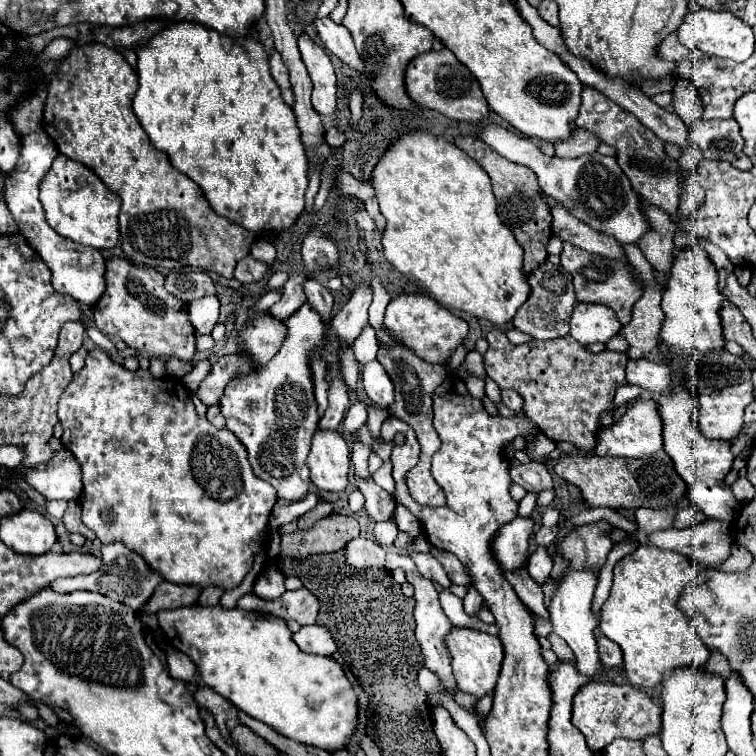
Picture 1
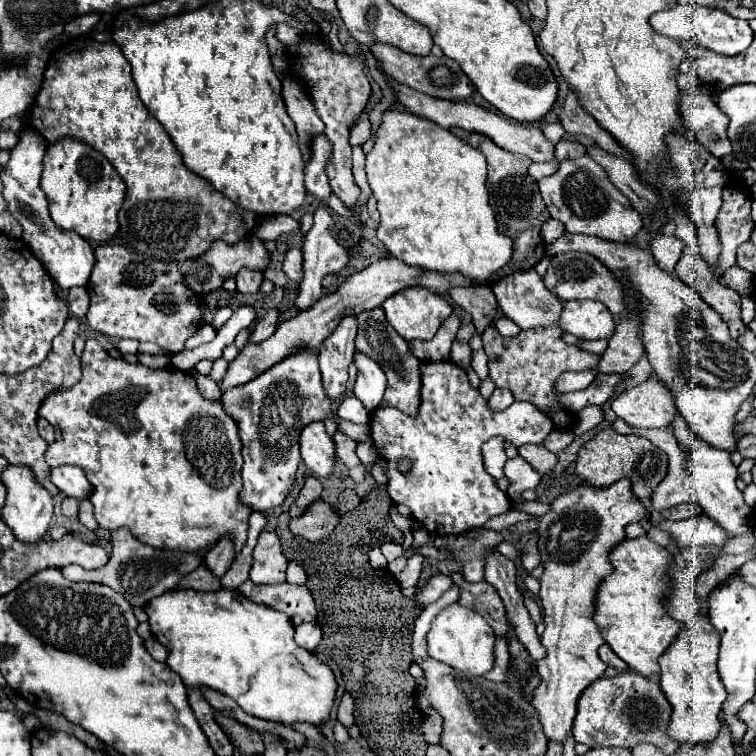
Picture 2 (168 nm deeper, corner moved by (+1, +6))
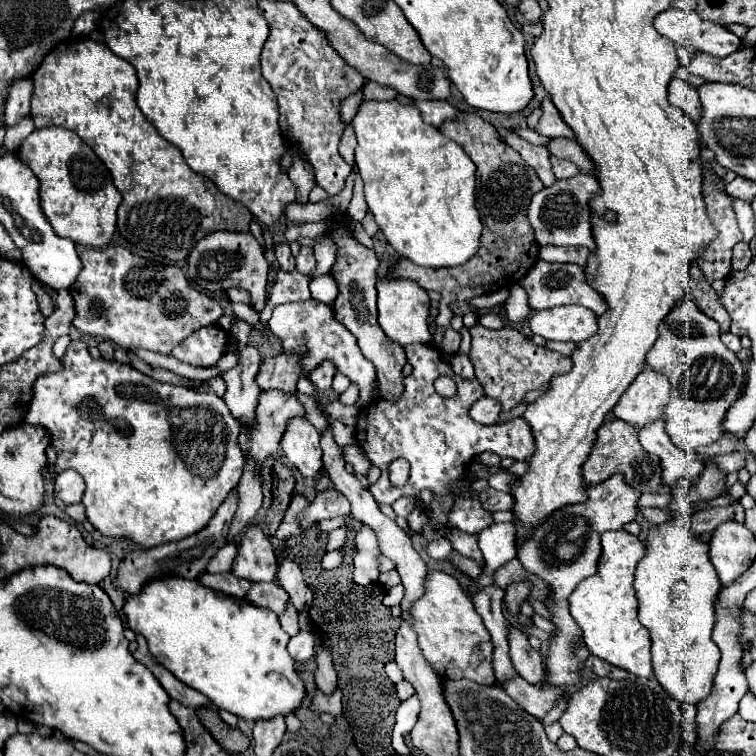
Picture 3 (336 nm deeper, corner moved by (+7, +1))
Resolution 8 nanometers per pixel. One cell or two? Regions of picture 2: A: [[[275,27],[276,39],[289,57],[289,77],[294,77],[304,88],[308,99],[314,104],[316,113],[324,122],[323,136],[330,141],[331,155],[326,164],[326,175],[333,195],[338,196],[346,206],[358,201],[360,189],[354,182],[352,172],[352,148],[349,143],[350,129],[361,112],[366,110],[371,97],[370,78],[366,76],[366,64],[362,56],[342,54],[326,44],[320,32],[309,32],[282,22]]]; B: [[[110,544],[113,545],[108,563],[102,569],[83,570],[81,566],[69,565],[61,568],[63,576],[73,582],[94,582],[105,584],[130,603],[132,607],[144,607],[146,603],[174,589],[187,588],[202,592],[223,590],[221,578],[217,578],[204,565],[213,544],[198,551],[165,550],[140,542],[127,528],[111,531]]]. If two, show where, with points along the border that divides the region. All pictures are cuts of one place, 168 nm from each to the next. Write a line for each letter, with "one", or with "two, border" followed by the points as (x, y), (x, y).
A: one
B: two, border (203, 564), (198, 565), (188, 573), (179, 582), (177, 588)

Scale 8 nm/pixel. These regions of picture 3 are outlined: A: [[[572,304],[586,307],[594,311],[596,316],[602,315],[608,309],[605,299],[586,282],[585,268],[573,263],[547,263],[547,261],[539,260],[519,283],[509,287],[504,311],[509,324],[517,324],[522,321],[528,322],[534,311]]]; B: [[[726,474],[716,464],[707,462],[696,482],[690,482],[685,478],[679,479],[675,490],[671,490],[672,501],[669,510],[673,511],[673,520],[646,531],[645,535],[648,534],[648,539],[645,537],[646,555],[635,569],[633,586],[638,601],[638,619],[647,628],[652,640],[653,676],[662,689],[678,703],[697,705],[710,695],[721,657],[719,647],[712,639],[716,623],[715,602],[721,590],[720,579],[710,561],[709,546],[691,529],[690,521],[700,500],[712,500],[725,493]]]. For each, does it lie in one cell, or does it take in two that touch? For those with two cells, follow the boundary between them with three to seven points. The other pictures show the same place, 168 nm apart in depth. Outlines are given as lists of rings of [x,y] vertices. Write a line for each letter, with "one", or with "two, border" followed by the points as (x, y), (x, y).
A: two, border (519, 283), (524, 289), (527, 295), (527, 302), (533, 311)
B: one

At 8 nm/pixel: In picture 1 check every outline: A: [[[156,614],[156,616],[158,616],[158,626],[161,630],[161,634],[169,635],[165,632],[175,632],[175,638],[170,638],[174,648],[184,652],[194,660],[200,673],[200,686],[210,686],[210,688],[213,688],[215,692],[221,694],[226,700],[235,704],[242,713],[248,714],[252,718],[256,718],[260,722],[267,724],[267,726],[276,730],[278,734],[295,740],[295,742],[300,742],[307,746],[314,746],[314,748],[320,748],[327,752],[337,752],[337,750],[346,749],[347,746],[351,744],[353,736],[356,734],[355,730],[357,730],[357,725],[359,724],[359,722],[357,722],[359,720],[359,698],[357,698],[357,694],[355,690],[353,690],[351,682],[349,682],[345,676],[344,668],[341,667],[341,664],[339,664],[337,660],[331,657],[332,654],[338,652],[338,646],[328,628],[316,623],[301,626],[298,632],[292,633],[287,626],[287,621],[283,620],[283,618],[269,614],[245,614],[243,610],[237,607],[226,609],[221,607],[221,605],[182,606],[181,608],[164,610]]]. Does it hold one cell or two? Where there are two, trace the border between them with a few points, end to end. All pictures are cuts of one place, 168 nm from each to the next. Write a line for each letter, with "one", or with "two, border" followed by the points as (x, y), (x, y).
A: two, border (292, 633), (292, 640), (305, 652), (330, 657)

